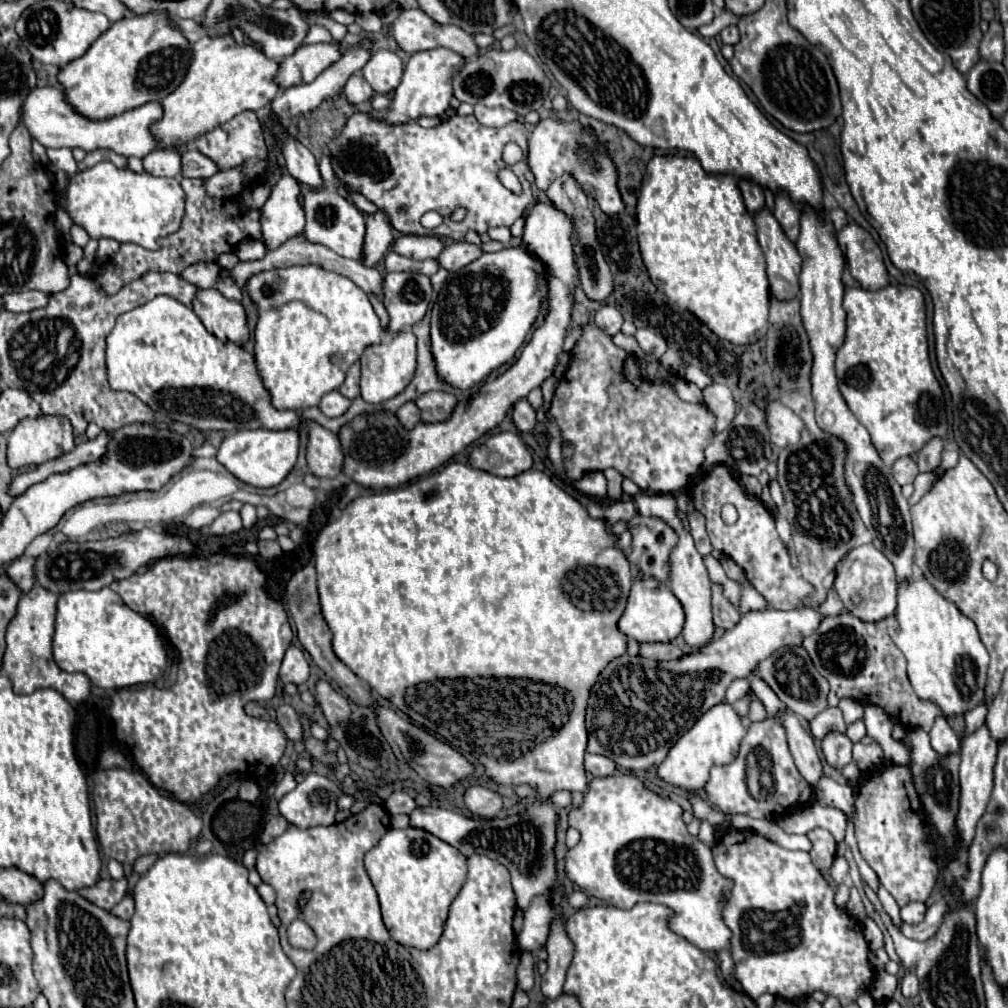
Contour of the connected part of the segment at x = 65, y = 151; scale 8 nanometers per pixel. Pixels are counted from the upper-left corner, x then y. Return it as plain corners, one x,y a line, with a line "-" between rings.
49,148
47,156
49,156
51,166
55,166
71,176
77,172
77,162
73,160
73,154
69,148

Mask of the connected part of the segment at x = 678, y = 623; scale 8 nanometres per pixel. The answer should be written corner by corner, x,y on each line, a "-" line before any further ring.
635,580
631,586
631,594
625,606
623,616
619,618
619,630
627,638
635,638
641,642
671,642
675,636
681,634
685,622
685,614
673,592
665,586
657,586
655,580

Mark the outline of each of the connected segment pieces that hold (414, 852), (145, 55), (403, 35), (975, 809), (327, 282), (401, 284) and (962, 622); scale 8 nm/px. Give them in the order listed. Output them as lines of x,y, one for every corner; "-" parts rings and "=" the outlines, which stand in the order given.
389,828
387,834
375,844
367,854
365,854
365,870
379,894
379,904
381,904
381,914
383,922
391,934
391,938
407,948
417,948
417,950
429,950
433,948
445,928
447,912
455,896
459,894
465,876
467,876
467,858
453,848
451,844
439,840
437,836
429,834
427,830
421,828
405,828
405,830
395,830
=
163,10
163,12
147,12
147,14
135,14
135,16
129,14
113,22
109,30
103,32
81,58
63,66
63,70
59,72
59,82
65,86
67,102
79,114
91,120
105,120
125,110
143,106
145,102
151,102
151,100
161,102
183,82
191,60
193,60
193,48
187,42
187,38
181,34
181,30
173,26
173,18
169,12
=
403,10
395,22
389,26
391,36
401,46
403,52
415,54
431,48
449,48
463,58
477,54
477,46
471,34
451,24
433,22
423,10
=
985,724
963,738
961,742
961,810
957,814
957,826
961,826
961,838
965,838
965,842
973,840
975,824
983,816
989,804
991,790
993,790
995,758
997,758
997,742
=
317,264
255,274
247,282
247,294
257,310
255,362
277,410
303,410
317,406
323,394
343,384
349,366
359,360
363,350
381,342
383,330
369,296
353,280
337,272
327,272
=
389,272
385,276
385,308
389,310
391,322
389,322
389,332
395,334
403,328
413,326
415,322
419,322
425,312
427,312
427,304
431,300
431,282
429,276
425,274
415,274
415,272
=
925,576
899,582
895,618
899,630
893,634
893,642
909,662
907,674
915,694
923,700
933,700
947,716
965,714
977,706
985,696
989,654
979,640
973,620
941,596

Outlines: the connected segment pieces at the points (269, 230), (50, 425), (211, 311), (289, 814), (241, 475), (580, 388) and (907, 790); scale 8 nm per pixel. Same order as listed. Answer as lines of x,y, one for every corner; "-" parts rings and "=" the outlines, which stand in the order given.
283,174
269,200
261,208
261,232
265,246
281,246
293,234
305,228
305,212
301,206
301,186
291,174
=
41,416
37,420
25,420
19,422
11,432
9,432
9,444
7,444
7,464
13,470
25,468
25,466
39,466
47,460
59,458
61,454
67,454
75,448
73,442
73,428
65,418
53,418
53,416
=
201,290
201,294
197,294
197,302
193,302
193,310
201,318
203,326
219,340
233,342
237,346
245,346
249,340
243,306
239,302
229,302
219,290
=
309,772
295,790
287,792
279,802
279,812
289,824
297,828
311,828
321,824
333,824
337,814
337,800
341,788
327,776
=
239,430
235,434
229,434
223,438
217,460
241,482
257,486
257,488
271,488
277,486
289,470
297,462
297,450
299,450
299,432
297,430
=
585,322
583,326
583,334
579,336
579,340
575,342
573,350
571,350
571,360
569,360
569,368
563,376
563,380
559,380
557,388
555,388
555,396
553,396
553,402
551,402
551,416
557,420
559,428
561,428
561,434
563,434
563,440
571,442
575,452
571,456
571,460
565,460
565,470
567,470
567,476
569,478
581,478
585,472
593,472
593,470
605,470
605,468
617,468
625,478
631,478
643,492
657,492
657,494
671,494
671,492
677,492
681,488
685,488
691,480
691,476
695,476
699,472
699,466
701,462
705,460
703,456
703,450
705,446
713,440
715,436
715,418
713,414
709,412
709,408
705,404
697,406
697,404
689,404
689,402
683,402
679,396
677,396
677,390
669,384
669,382
651,382
647,378
641,376
639,372
639,364
635,362
635,358
625,352
623,348
615,346
613,344
613,338
609,334
605,334
603,330
599,330
593,322
=
883,764
871,772
867,782
857,786
855,816
855,836
861,856
877,872
895,902
905,906
905,900
927,900
939,868
933,860
933,844
925,842
923,810
913,788
909,766

